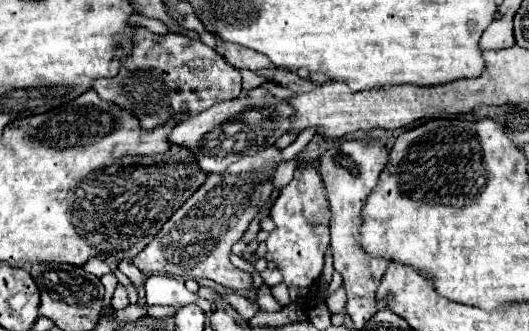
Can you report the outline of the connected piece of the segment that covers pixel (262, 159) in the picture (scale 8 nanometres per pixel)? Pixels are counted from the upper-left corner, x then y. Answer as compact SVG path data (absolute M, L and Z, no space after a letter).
M266 147L258 155L242 157L222 175L208 175L194 195L162 225L160 233L132 259L140 271L168 271L180 279L212 279L228 289L244 291L252 287L252 277L232 265L232 245L244 235L256 211L272 193L272 173L284 161L276 147Z

